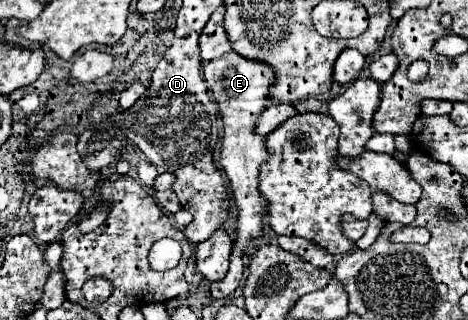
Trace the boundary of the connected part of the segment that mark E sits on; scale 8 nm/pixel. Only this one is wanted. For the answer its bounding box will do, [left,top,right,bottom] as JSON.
[204,51,274,299]

